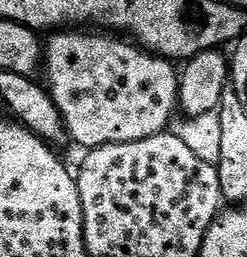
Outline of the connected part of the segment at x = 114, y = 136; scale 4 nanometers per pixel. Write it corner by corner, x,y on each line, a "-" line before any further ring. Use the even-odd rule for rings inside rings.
63,30
48,40
51,41
46,41
45,44
45,88
60,112
66,135
71,140
75,139
83,150
121,142
141,142
141,138
159,135
172,123
171,115
176,115
179,103
179,72
172,61
165,60
162,56
152,56
138,44
111,34

